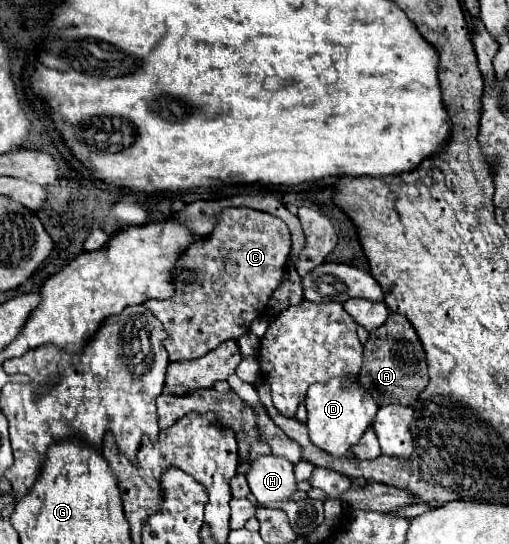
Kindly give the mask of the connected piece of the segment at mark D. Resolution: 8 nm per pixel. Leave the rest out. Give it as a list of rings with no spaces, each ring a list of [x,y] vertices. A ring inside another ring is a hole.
[[[341,376],[331,378],[325,384],[313,384],[307,392],[305,404],[311,442],[333,456],[351,456],[351,446],[359,442],[379,410],[377,400],[365,392],[357,376]]]

